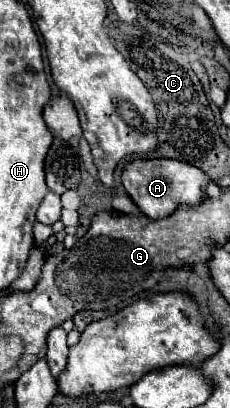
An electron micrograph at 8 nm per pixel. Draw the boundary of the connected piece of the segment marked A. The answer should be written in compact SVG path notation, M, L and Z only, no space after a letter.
M156 158L156 160L134 160L128 162L122 170L122 184L134 204L146 214L148 218L166 218L176 210L180 204L200 204L204 200L204 186L208 182L208 176L200 170L194 168L186 162L178 160L166 160L166 158Z

